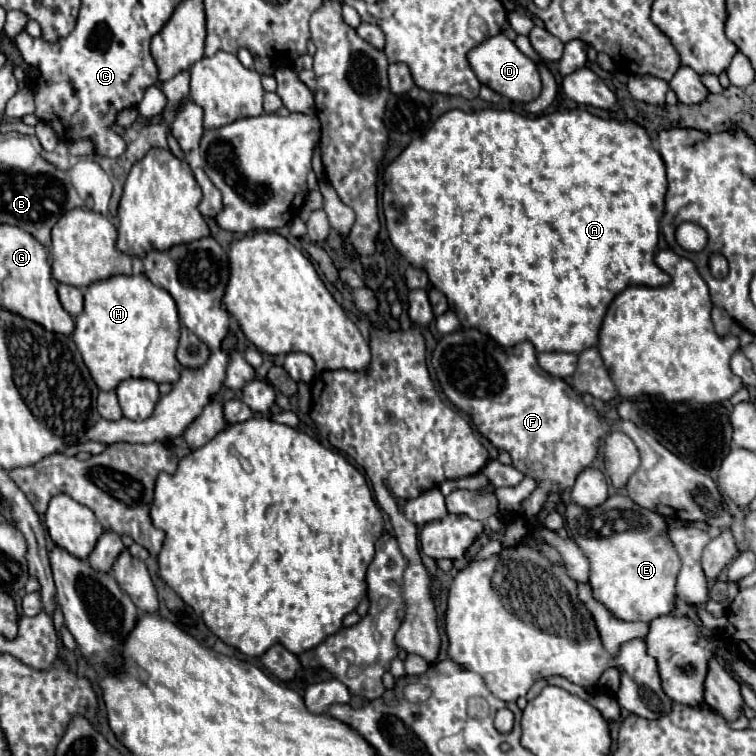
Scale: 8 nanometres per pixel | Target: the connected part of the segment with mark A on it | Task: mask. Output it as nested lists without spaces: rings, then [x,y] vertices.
[[[449,110],[433,124],[423,136],[415,138],[399,158],[385,170],[383,212],[393,246],[401,256],[417,266],[425,268],[431,284],[447,296],[449,308],[457,314],[463,328],[477,328],[479,332],[495,338],[501,346],[515,346],[519,342],[531,342],[537,352],[583,352],[599,342],[601,322],[613,298],[627,286],[663,286],[671,282],[657,264],[655,250],[659,242],[659,222],[665,212],[667,174],[661,154],[653,148],[653,142],[643,126],[633,120],[599,118],[587,110],[551,112],[543,116],[521,116],[513,110],[481,110],[469,114],[463,110]]]

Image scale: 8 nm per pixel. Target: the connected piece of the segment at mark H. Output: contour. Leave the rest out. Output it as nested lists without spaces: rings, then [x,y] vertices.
[[[139,274],[139,276],[113,276],[101,282],[93,282],[83,290],[83,296],[85,296],[85,310],[75,318],[73,340],[99,390],[115,390],[117,384],[127,378],[149,378],[157,384],[161,382],[175,384],[175,380],[179,380],[183,366],[177,362],[175,350],[181,324],[177,316],[177,306],[167,290],[151,284],[151,280],[145,274]]]

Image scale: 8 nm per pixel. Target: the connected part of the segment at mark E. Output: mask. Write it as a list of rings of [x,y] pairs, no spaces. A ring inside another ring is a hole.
[[[613,494],[595,508],[583,508],[573,502],[567,502],[563,506],[565,528],[591,564],[589,584],[597,602],[601,602],[615,618],[627,622],[651,622],[653,618],[671,614],[675,610],[675,580],[681,568],[681,560],[671,540],[667,540],[667,522],[663,520],[663,516],[637,506],[625,494]]]

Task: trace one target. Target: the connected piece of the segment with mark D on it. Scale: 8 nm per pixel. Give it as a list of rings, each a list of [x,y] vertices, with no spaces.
[[[503,32],[493,38],[487,38],[479,46],[471,48],[471,52],[467,54],[467,60],[469,60],[469,66],[481,84],[489,86],[491,90],[495,90],[497,94],[501,94],[513,102],[527,104],[527,102],[535,100],[541,92],[541,78],[539,78],[539,70],[537,70],[535,62],[531,58],[527,58],[515,46],[515,42],[509,40]]]

